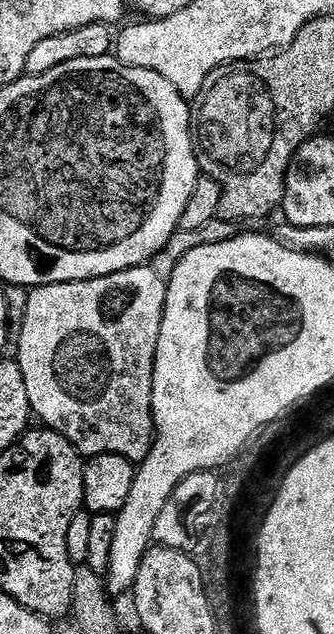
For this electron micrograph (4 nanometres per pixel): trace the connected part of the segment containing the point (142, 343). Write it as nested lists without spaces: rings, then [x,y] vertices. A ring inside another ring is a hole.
[[[143,266],[120,270],[116,274],[108,274],[91,280],[77,280],[67,284],[49,284],[43,288],[35,288],[28,298],[27,313],[24,315],[22,333],[20,334],[19,354],[17,358],[20,370],[24,374],[24,382],[28,386],[28,402],[31,413],[43,420],[45,427],[52,432],[59,432],[68,443],[83,457],[107,456],[116,454],[120,458],[128,458],[134,465],[139,465],[150,453],[154,441],[154,411],[152,410],[152,382],[154,381],[154,363],[156,350],[160,342],[160,326],[164,318],[166,305],[167,281],[155,274],[153,267]]]

